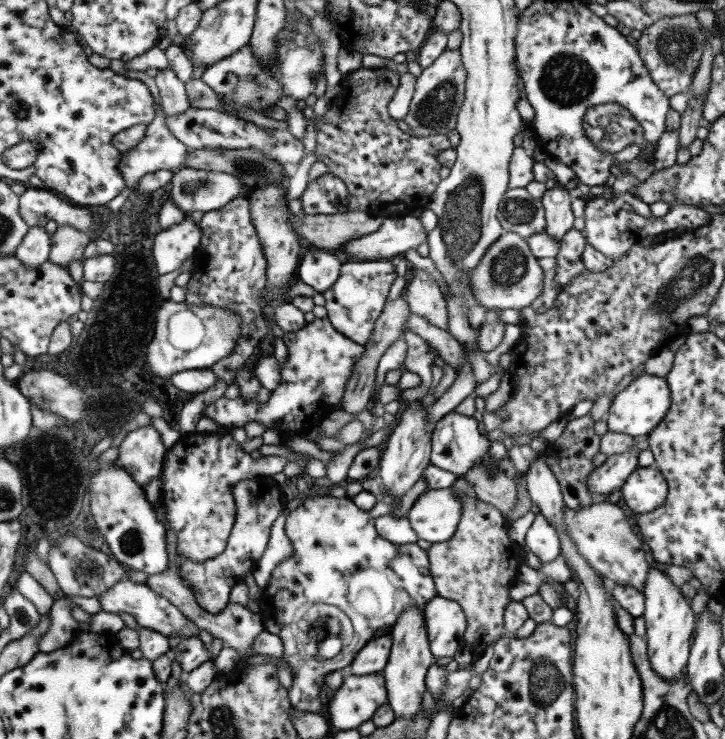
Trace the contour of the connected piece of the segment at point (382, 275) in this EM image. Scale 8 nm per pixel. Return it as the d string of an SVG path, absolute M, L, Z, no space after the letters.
M389 260L343 261L337 280L322 292L327 320L349 340L365 344L395 277L395 267Z

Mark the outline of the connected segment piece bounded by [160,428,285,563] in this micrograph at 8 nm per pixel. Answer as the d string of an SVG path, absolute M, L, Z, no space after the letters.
M220 428L209 434L187 433L177 439L163 458L160 501L164 515L160 520L165 532L173 529L175 550L181 559L203 563L221 555L235 518L233 486L254 476L272 476L282 472L285 465L285 460L279 458L251 460L231 439L229 431Z

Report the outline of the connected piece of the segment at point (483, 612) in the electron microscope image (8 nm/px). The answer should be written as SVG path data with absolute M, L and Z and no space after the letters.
M457 479L450 490L462 502L461 516L455 526L455 532L447 542L431 543L425 552L437 596L457 602L465 615L466 631L462 636L462 645L472 653L475 659L485 652L485 648L489 648L499 637L504 636L503 608L511 600L509 588L513 586L519 567L524 563L525 550L521 546L516 546L507 537L508 522L504 516L495 507L477 500L467 482Z

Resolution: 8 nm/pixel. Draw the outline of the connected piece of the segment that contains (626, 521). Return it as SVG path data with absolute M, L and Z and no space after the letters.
M601 499L587 507L571 510L563 507L563 527L575 543L578 554L593 568L608 585L629 585L643 590L649 566L645 560L645 543L635 534L632 520L617 505Z

